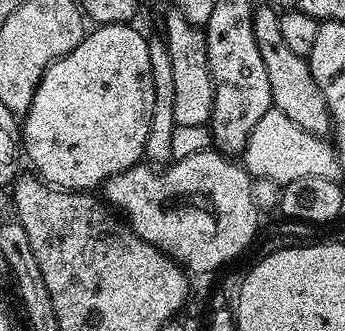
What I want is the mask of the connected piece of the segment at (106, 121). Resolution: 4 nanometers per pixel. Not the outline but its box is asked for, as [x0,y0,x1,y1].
[21,23,153,192]

